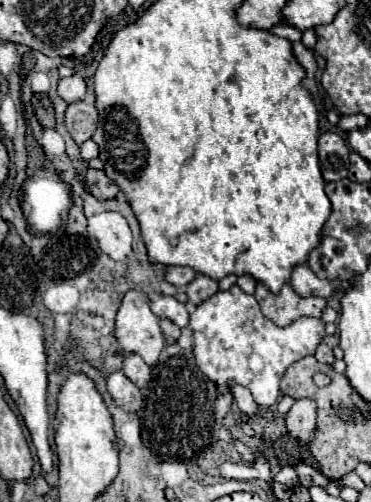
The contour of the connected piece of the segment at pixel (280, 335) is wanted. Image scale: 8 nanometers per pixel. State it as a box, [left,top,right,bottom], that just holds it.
[190,286,324,408]

